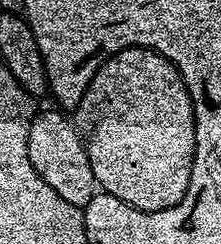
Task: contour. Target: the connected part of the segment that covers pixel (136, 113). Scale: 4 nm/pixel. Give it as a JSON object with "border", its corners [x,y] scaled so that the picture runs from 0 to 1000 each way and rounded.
{"border":[[[575,189],[570,201],[543,205],[525,221],[498,221],[489,242],[452,266],[443,295],[425,295],[425,328],[407,328],[371,410],[344,430],[335,496],[348,537],[362,545],[367,582],[385,598],[389,631],[403,639],[439,766],[466,791],[534,803],[534,820],[606,848],[611,861],[674,861],[679,869],[769,852],[787,836],[805,836],[824,820],[824,803],[842,803],[842,770],[860,754],[869,676],[887,635],[887,480],[869,439],[869,398],[842,361],[828,311],[805,295],[796,266],[769,246],[751,246],[715,209],[665,205],[656,189]]]}

